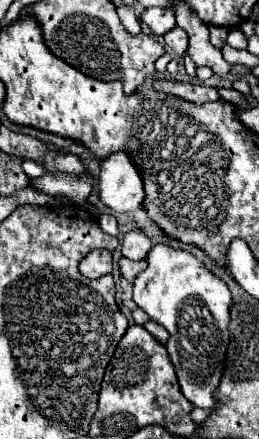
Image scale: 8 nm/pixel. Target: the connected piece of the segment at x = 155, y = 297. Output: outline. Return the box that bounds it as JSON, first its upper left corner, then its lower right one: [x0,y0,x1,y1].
[133,245,231,409]

